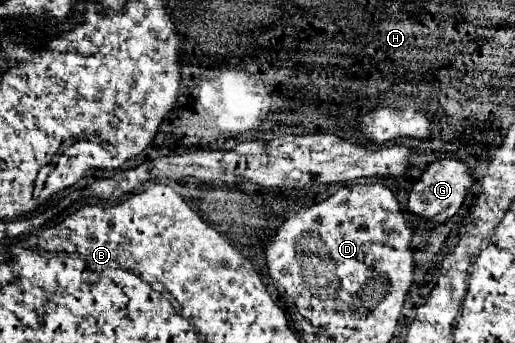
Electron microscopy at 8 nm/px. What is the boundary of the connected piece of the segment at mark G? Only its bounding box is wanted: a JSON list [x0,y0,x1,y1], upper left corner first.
[409,158,473,226]

